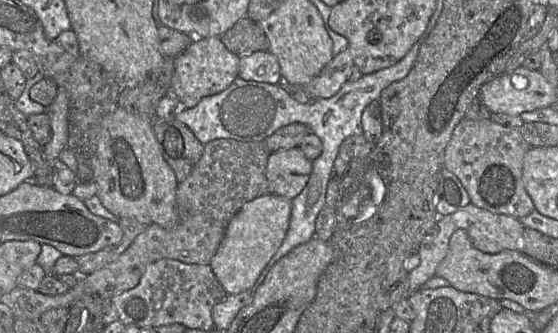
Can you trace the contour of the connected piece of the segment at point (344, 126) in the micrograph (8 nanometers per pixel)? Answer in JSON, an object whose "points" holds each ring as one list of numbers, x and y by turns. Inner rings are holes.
{"points":[[423,33,409,52,396,64,370,74,364,74,356,81,347,81,334,96,316,99,312,104,297,101,292,96,291,90,283,84,244,80,238,76,224,91,203,97,195,107,180,108,174,114,175,119,185,124,203,145,215,139,262,141,278,129,292,123,307,125,312,133,316,134,322,141,323,150,321,155,313,160,313,170,307,186,291,200,292,214,286,237,262,270,253,287,248,290,252,295,279,259,298,245,306,243,315,237,315,221,326,204,328,183,332,177,332,168,339,154,340,145,352,135,363,134,361,118,365,107,372,101,379,100,382,90,391,83,399,81,408,75,416,61,419,49,427,37,428,35],[313,185,321,186,320,195,316,203,308,207,307,197]]}

